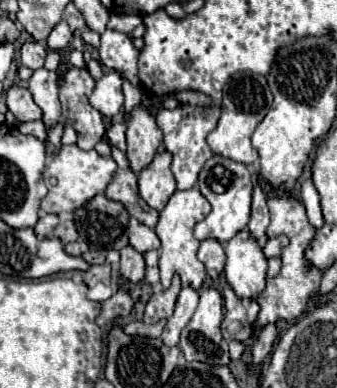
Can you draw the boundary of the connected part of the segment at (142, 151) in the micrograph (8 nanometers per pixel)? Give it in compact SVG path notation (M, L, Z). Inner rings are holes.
M143 97L143 103L133 109L127 121L127 159L131 171L141 173L155 157L163 137L155 125L155 117L147 113L147 105L159 103L157 97Z

